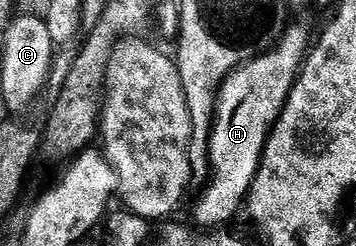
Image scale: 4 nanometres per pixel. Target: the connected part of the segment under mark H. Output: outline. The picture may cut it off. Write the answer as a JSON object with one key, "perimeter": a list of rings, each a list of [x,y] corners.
{"perimeter":[[[290,23],[272,50],[262,51],[245,61],[223,82],[217,95],[217,111],[213,117],[213,133],[209,135],[209,177],[197,205],[192,223],[201,230],[217,230],[237,211],[242,211],[249,187],[257,176],[265,143],[273,132],[283,106],[293,89],[297,75],[311,51],[311,36],[305,24]]]}

